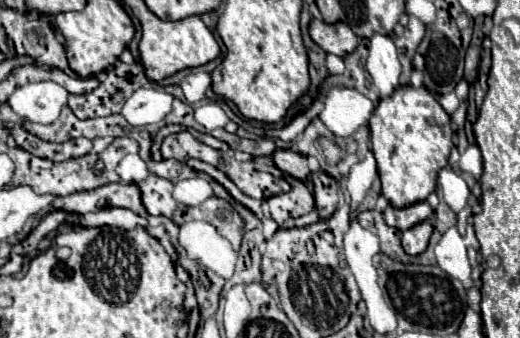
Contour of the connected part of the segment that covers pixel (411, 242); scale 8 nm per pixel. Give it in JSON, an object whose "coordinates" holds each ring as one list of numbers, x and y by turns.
{"coordinates":[[422,222,422,224,402,232,402,248,406,250,406,254,410,254,410,256,422,254,426,250,426,246,428,246,432,230,434,228,428,222]]}

